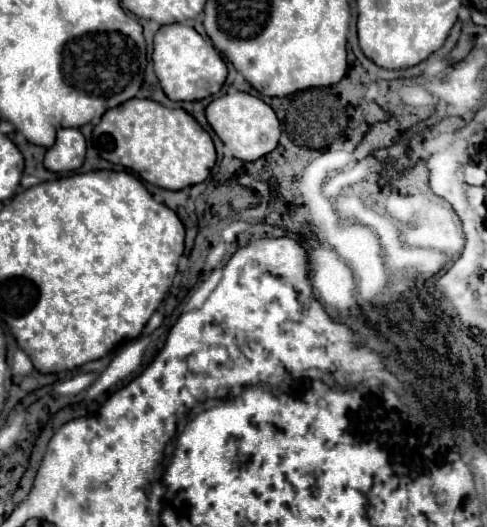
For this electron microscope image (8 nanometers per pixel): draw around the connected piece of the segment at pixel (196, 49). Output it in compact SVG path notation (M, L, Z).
M185 24L161 26L161 30L155 34L153 66L163 92L171 100L203 100L217 94L227 78L227 66L221 54L213 48L211 40L203 38L193 26Z

